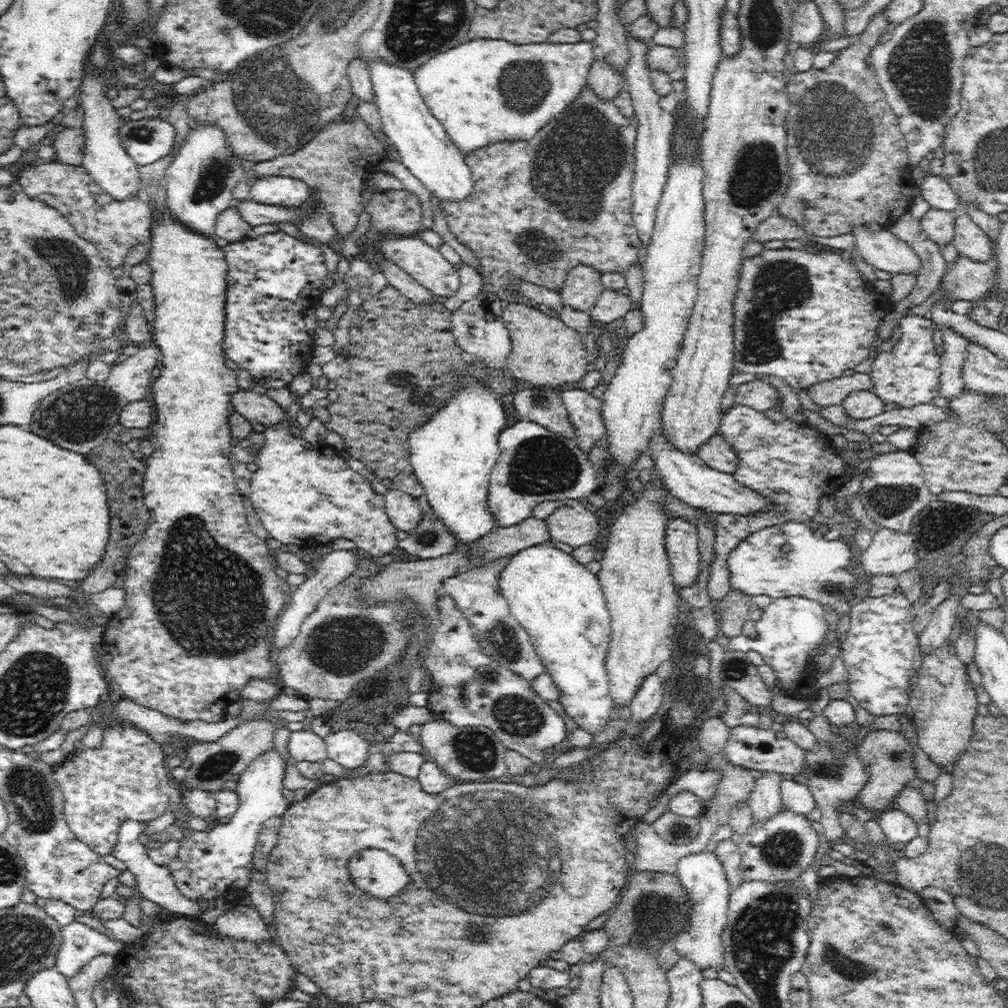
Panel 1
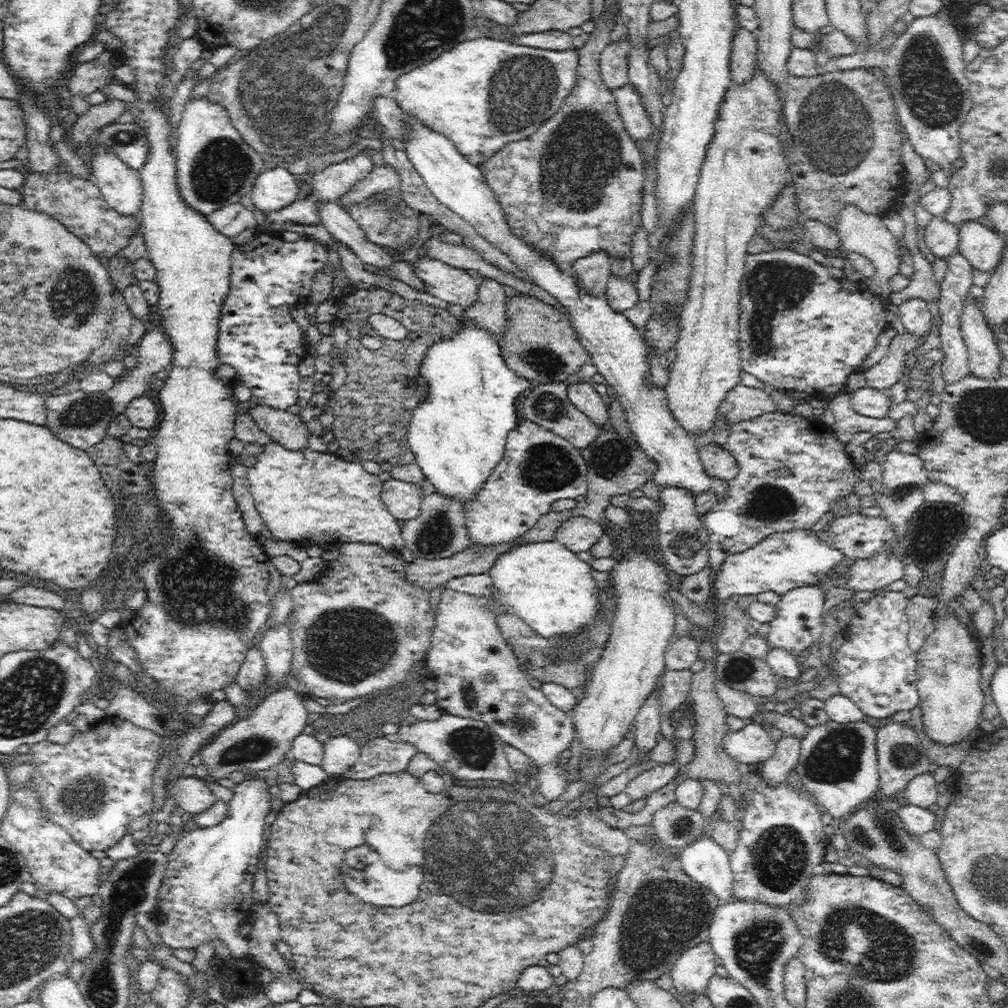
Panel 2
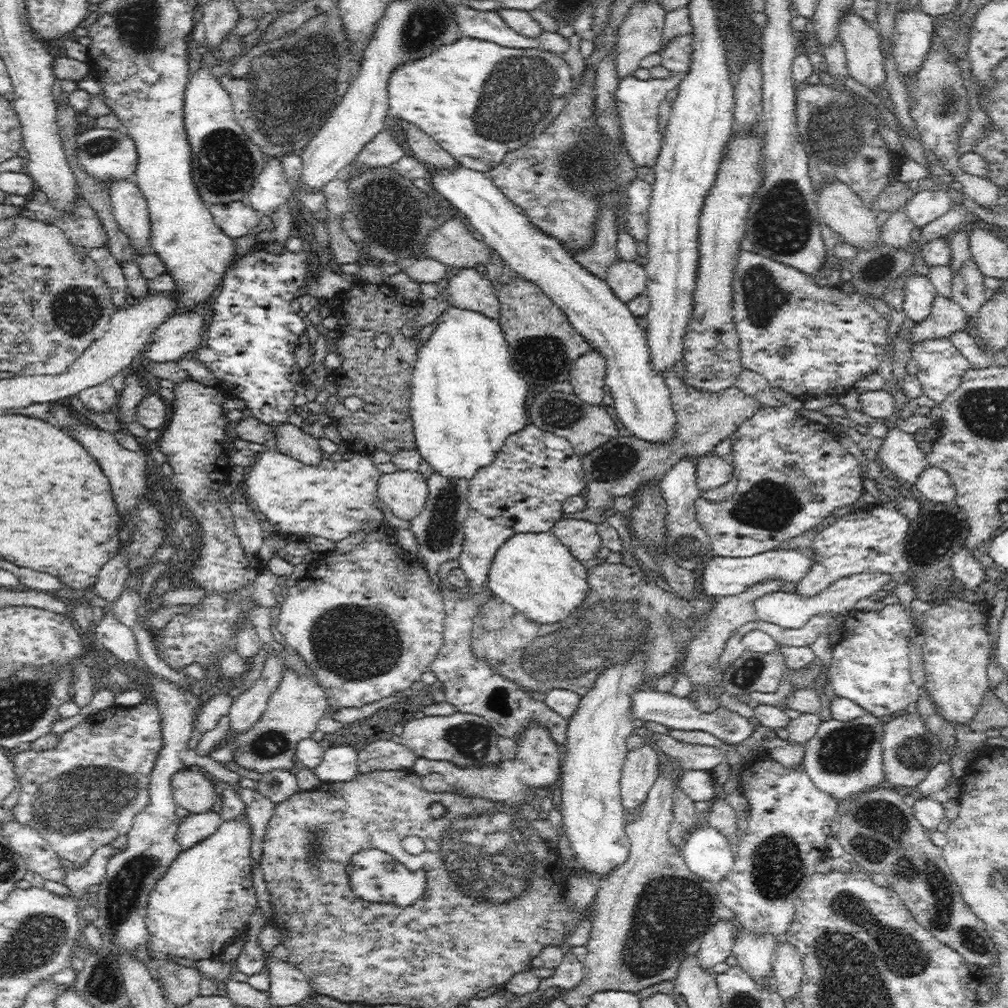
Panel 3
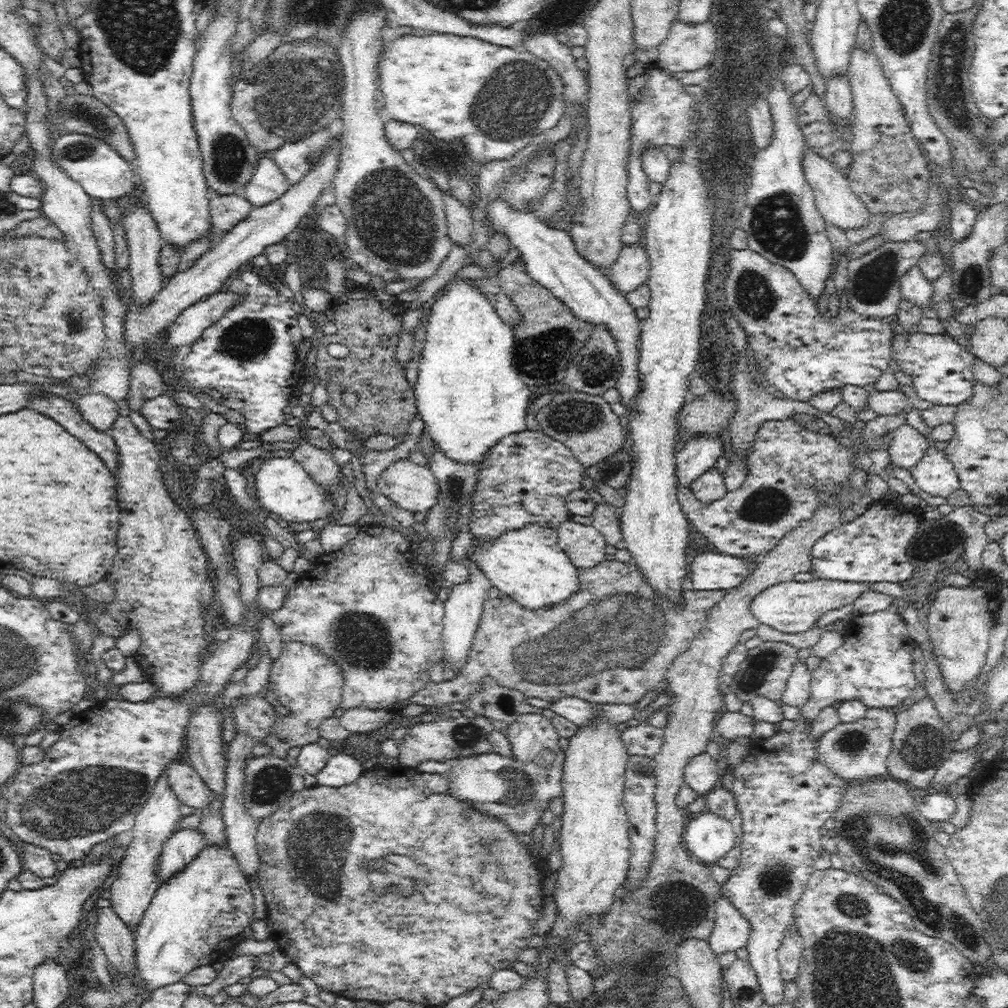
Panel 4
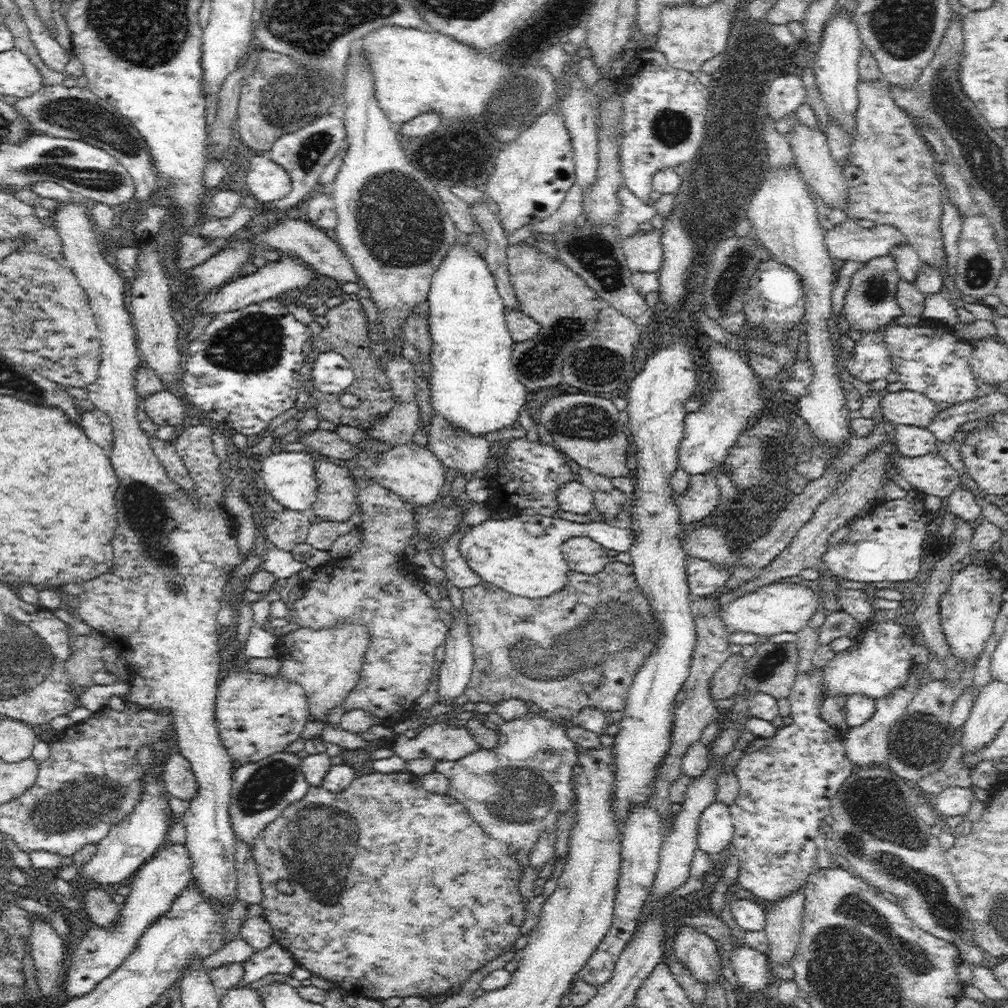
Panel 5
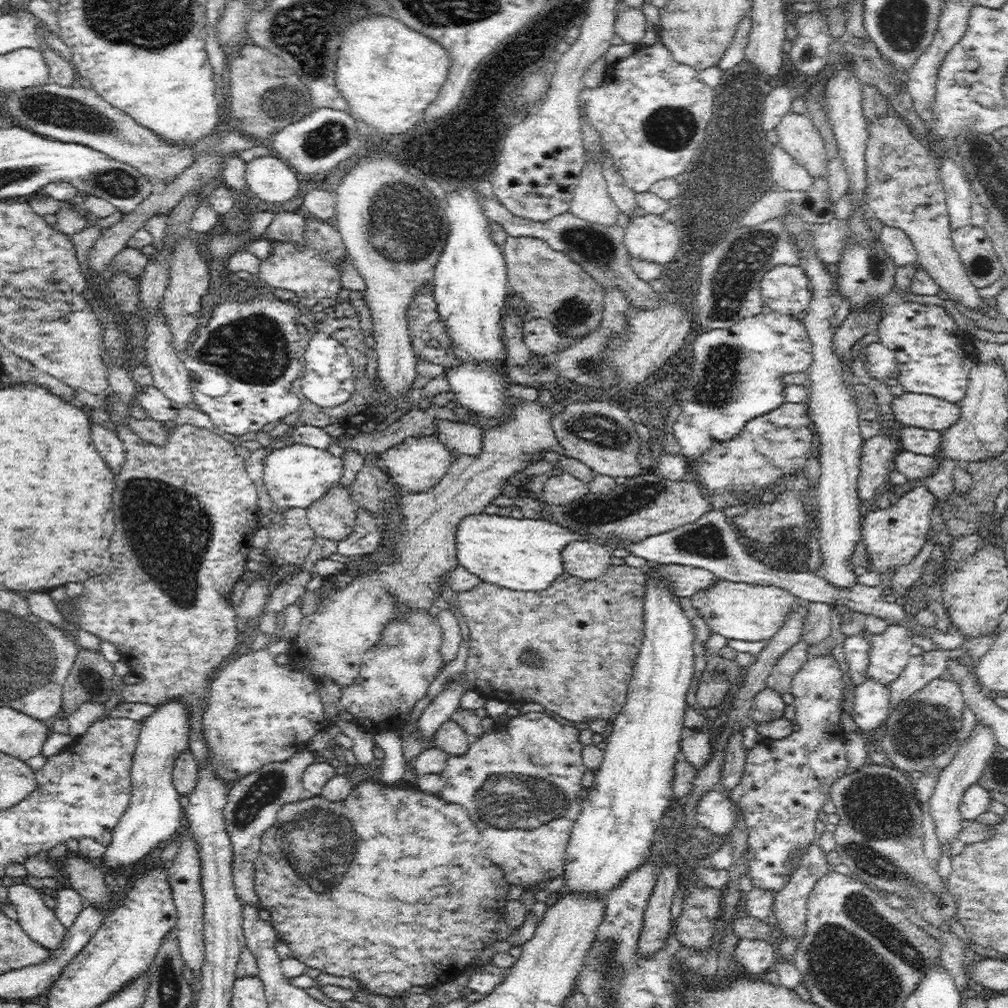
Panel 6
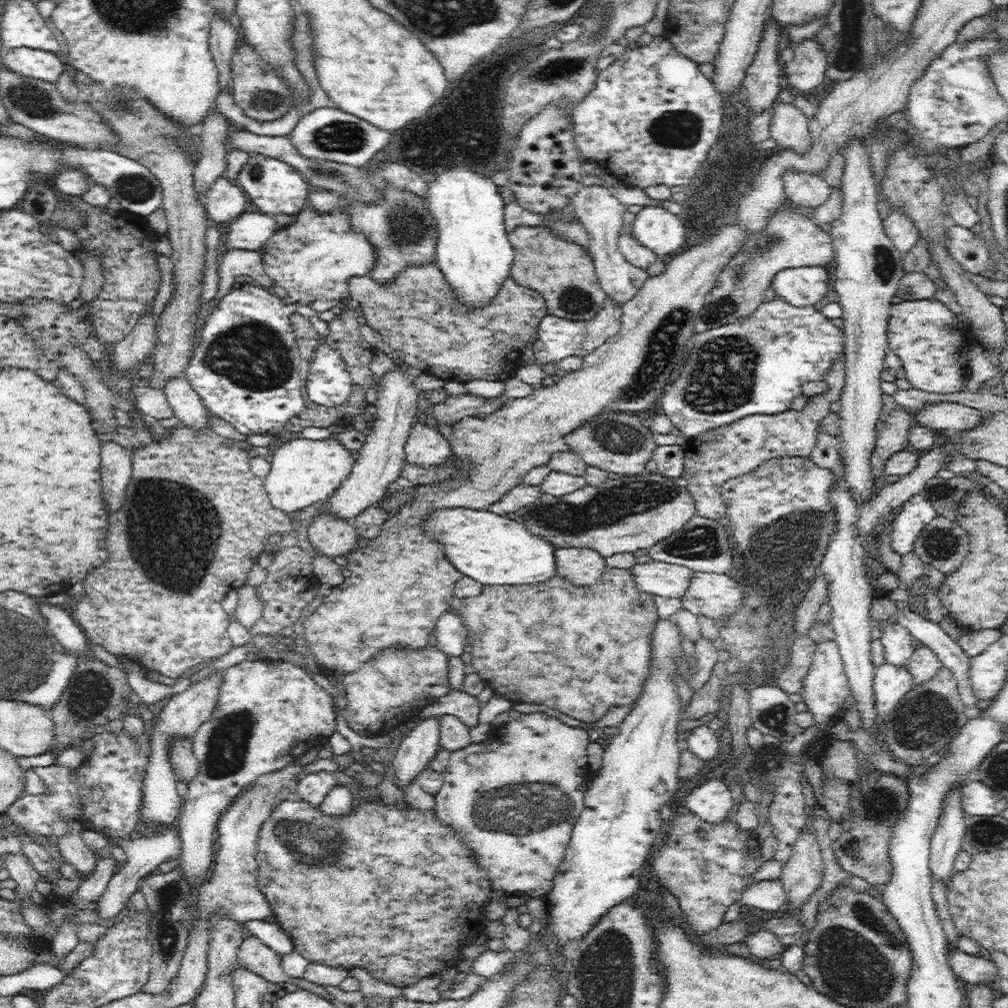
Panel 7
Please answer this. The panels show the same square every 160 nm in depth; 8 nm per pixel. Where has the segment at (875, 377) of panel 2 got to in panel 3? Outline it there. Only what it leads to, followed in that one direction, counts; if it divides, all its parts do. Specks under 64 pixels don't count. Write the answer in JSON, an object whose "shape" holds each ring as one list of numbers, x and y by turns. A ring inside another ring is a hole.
{"shape":[[938,293,932,302,929,315,926,320,922,320,911,329,912,346,925,340,947,337,952,332,967,328,967,316,962,307,956,301]]}

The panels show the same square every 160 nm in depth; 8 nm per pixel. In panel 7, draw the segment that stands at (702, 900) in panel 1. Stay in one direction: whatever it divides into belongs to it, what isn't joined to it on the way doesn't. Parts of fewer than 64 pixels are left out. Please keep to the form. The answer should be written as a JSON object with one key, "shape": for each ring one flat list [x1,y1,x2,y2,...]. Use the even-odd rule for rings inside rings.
{"shape":[[710,778,686,795,687,808,702,821,722,822,736,809,732,792,724,780]]}

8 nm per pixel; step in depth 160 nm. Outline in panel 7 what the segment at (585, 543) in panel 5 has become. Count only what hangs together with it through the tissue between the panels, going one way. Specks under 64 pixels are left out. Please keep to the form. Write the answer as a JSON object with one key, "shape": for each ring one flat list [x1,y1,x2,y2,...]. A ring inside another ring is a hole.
{"shape":[[556,547,556,575,576,587,594,585,606,568,606,559,592,548]]}

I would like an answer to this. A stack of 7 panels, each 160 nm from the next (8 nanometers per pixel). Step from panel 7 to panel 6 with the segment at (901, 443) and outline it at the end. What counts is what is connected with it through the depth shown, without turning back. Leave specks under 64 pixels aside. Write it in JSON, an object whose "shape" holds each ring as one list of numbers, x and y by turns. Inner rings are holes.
{"shape":[[881,432,863,442,857,482,858,501,870,500,878,488,888,486,889,474,900,450,900,438,893,433]]}

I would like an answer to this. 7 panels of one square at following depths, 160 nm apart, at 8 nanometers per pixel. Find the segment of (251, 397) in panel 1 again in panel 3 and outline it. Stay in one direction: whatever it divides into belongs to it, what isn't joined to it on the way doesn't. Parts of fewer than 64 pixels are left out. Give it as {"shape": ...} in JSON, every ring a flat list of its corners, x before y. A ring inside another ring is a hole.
{"shape":[[289,422,278,424,274,427,276,433,276,448,282,452,303,462,304,464,318,464,322,462,322,450,318,439,312,437,310,433,305,433,298,426]]}

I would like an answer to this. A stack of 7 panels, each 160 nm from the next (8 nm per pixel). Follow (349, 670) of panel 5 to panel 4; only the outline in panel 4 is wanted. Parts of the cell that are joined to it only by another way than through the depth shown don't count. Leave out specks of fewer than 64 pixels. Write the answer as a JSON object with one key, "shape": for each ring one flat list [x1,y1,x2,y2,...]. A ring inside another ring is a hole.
{"shape":[[283,641,282,645,280,658,273,661,268,688,291,713,280,715,280,720,270,728,270,736,259,744,269,746,273,750,270,755,274,757,287,758,287,752,293,746,302,747,318,742,321,737,319,724,335,715,339,709,344,673,334,660,308,643]]}

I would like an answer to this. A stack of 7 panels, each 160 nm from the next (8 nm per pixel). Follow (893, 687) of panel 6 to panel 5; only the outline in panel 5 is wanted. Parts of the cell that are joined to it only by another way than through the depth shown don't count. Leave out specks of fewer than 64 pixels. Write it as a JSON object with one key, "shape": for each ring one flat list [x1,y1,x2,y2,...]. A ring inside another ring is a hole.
{"shape":[[911,674,903,687,898,687,885,697,875,700,874,714,864,724,850,726,845,730,845,733,842,734,842,743,846,749,846,757,852,761,852,765,856,768,863,768,867,764,886,762,889,757,889,740,892,727,896,721,900,720,906,707,914,698,914,692,917,692,916,686,918,686,918,678,916,674]]}

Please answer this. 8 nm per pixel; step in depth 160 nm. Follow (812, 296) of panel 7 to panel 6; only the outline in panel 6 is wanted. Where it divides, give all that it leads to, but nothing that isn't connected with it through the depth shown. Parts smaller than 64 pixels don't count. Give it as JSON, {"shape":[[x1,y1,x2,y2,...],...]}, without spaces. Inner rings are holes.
{"shape":[[790,264,774,266,760,282,762,304,772,311,794,315,806,310,812,299,810,279,804,269]]}

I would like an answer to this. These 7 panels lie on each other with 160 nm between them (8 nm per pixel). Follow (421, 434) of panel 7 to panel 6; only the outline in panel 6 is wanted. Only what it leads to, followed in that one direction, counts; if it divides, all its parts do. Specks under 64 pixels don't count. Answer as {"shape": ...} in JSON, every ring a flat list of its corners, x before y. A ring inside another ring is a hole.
{"shape":[[434,435,408,437,400,444,385,450,379,456,380,465,385,468,392,484,396,483,403,494,410,492,424,492,438,484,442,477,449,471,453,458,447,445]]}

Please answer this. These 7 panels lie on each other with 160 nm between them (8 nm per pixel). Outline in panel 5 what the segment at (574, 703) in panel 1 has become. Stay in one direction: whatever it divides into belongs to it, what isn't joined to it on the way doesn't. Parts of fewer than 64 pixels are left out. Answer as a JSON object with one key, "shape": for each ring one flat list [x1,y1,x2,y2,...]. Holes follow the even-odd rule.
{"shape":[[522,515,508,520,489,519,470,527,459,548,470,569,477,572,482,581,515,596,546,598,566,585,570,567,564,561,561,545,576,536,590,537,618,553,628,553,635,544,635,532,610,526,604,521,593,519,590,524,578,524,560,518]]}

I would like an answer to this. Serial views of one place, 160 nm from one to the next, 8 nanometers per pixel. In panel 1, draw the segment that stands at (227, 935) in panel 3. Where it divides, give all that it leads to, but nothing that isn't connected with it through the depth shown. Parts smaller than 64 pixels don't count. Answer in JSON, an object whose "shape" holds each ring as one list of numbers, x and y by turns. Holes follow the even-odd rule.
{"shape":[[274,747,268,752,262,752,248,764,237,781,235,791,238,795,238,810,228,818,228,822,212,823,207,831,189,830,183,836,177,855,167,867,171,870,177,889,186,898,195,902,223,898,234,905,238,892,248,888,253,868,253,852,264,822,272,816,281,817,290,806,282,795,284,763]]}

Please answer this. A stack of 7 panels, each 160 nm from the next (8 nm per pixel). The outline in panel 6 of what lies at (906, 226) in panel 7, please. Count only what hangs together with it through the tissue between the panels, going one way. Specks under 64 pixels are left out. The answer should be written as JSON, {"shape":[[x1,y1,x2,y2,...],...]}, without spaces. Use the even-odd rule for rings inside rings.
{"shape":[[884,225,877,237,898,267,918,265,916,249,900,228]]}

